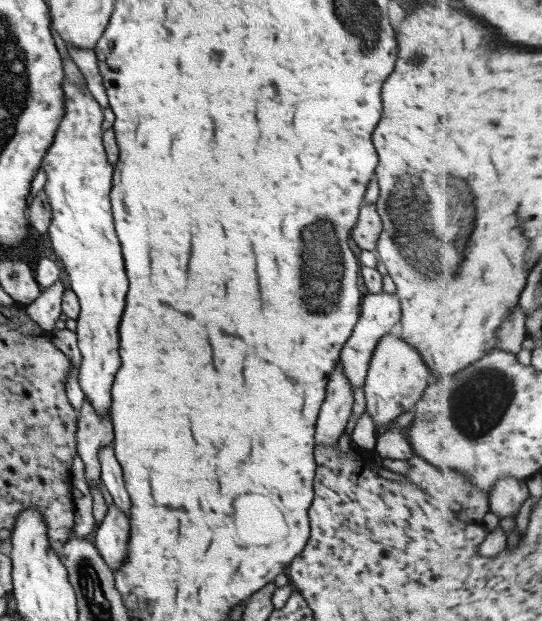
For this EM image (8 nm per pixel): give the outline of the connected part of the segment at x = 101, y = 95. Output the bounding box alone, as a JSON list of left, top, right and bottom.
[65,44,108,109]

